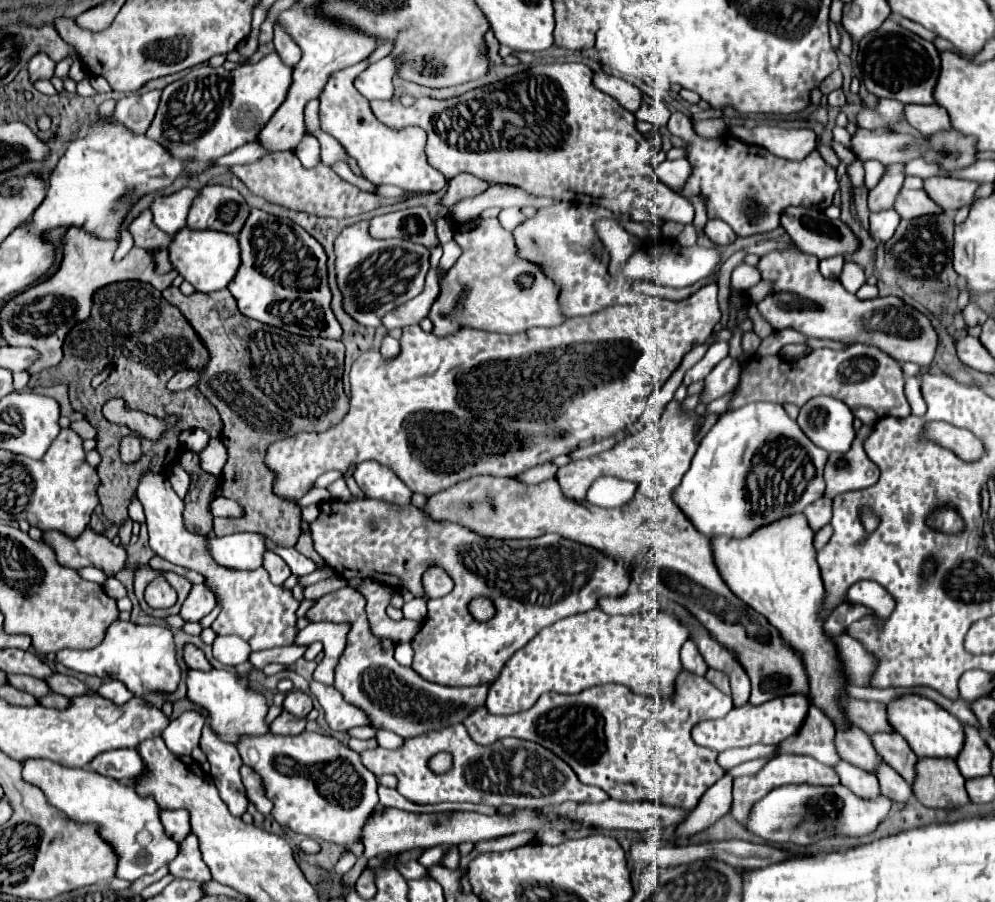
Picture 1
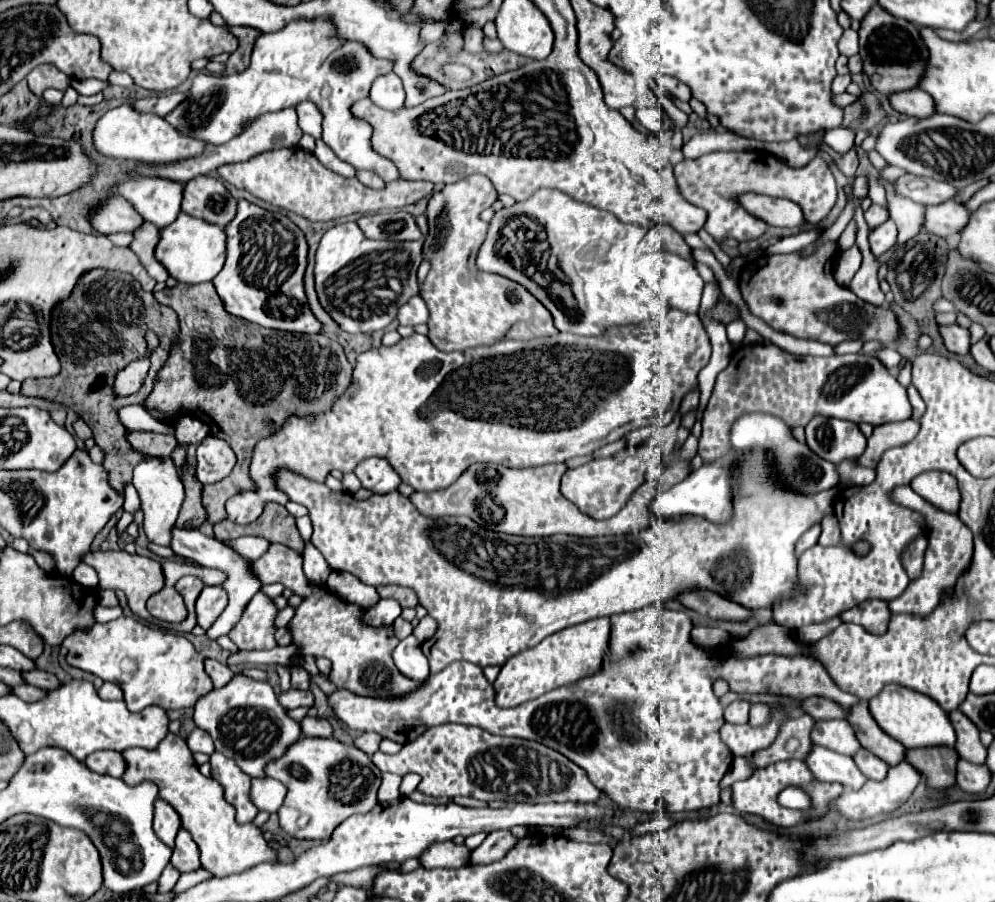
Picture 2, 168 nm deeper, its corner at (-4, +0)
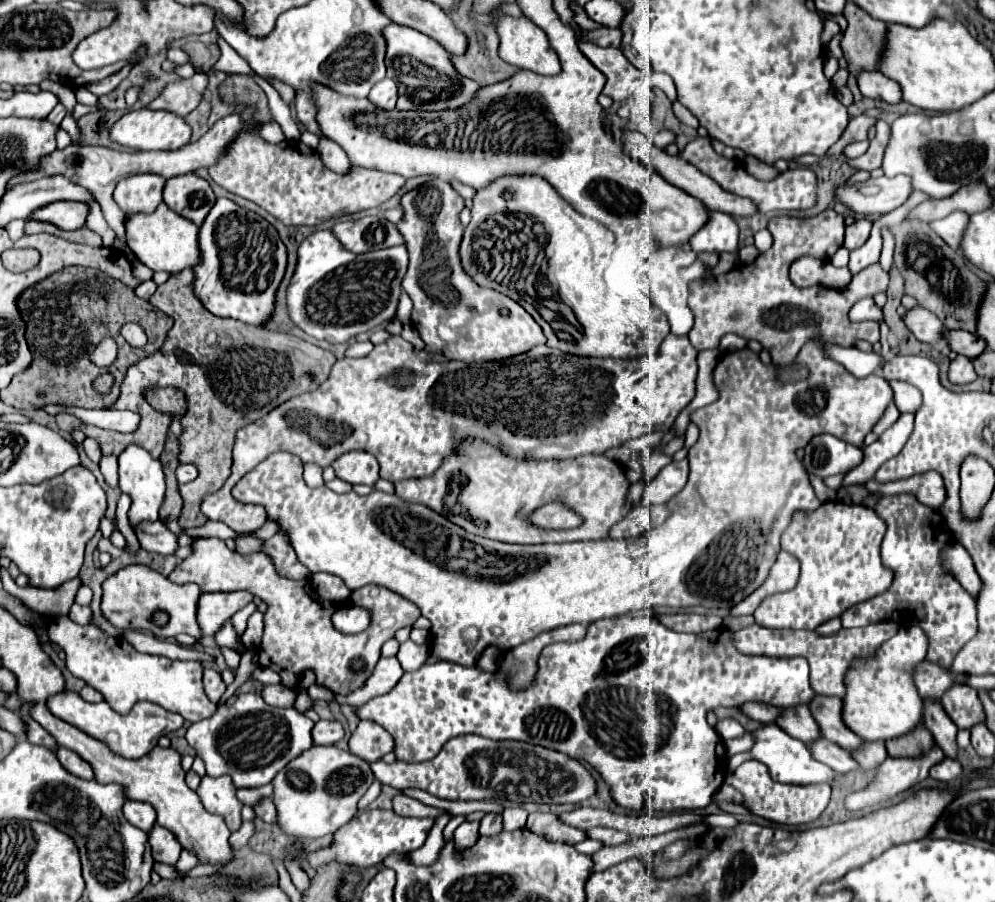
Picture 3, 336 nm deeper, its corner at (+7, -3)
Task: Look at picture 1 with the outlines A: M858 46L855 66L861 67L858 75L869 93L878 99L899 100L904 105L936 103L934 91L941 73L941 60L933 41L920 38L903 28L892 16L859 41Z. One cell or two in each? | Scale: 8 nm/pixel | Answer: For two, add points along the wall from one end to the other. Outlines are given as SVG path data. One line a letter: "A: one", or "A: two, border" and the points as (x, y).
A: one

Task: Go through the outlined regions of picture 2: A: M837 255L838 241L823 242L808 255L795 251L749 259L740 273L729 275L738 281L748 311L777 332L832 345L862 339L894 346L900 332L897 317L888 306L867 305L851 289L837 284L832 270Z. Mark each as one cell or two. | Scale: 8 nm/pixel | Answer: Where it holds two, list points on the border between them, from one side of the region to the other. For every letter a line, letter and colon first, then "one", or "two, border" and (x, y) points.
A: one

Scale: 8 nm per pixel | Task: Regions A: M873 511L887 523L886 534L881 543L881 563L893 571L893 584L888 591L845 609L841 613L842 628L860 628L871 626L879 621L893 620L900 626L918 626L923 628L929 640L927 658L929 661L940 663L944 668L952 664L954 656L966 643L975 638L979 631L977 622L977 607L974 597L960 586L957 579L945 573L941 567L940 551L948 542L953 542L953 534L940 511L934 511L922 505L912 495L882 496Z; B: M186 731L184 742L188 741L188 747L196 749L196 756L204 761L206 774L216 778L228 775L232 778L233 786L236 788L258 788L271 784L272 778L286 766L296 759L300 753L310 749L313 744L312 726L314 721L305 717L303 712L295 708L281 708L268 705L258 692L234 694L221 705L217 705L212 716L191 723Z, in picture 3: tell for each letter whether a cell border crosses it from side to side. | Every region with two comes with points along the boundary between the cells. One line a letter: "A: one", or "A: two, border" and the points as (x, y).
A: one
B: one

